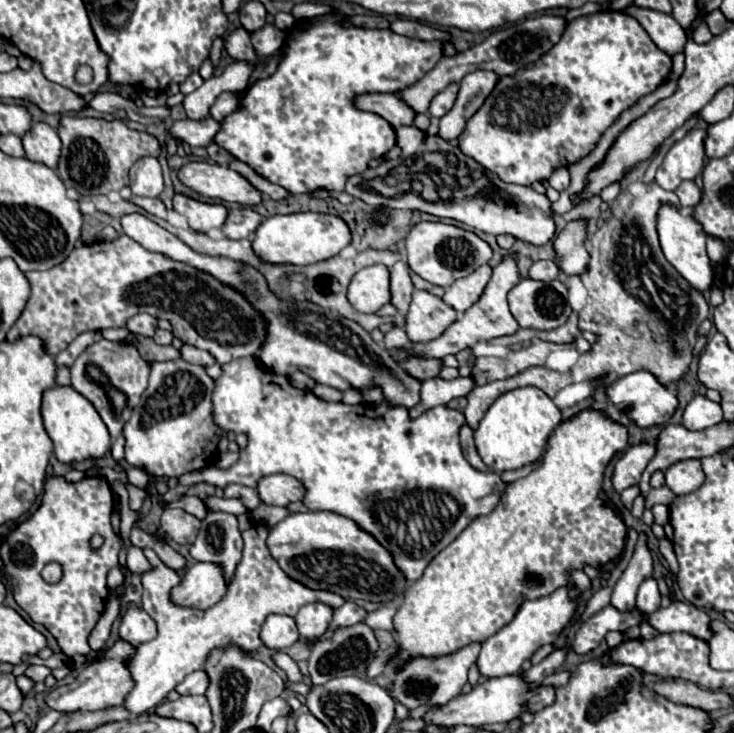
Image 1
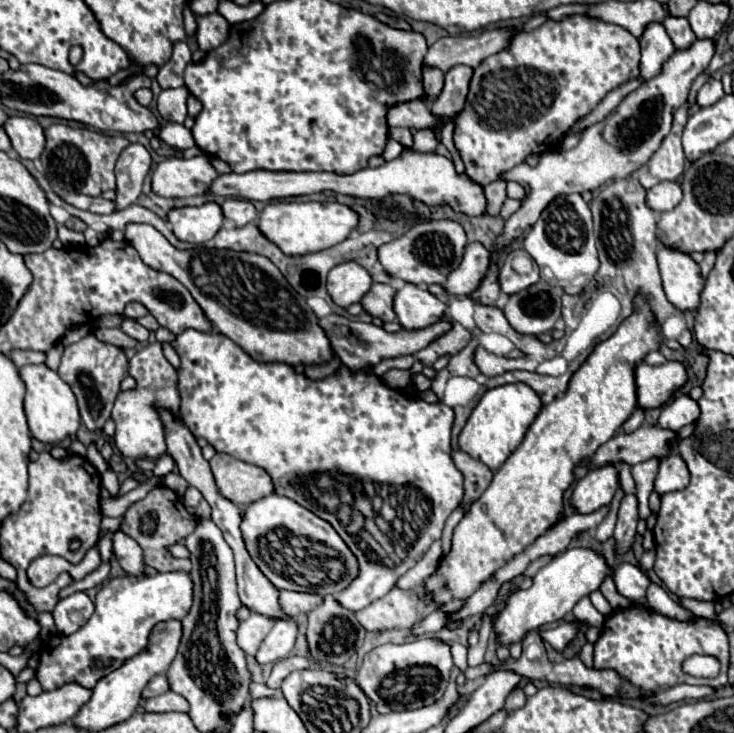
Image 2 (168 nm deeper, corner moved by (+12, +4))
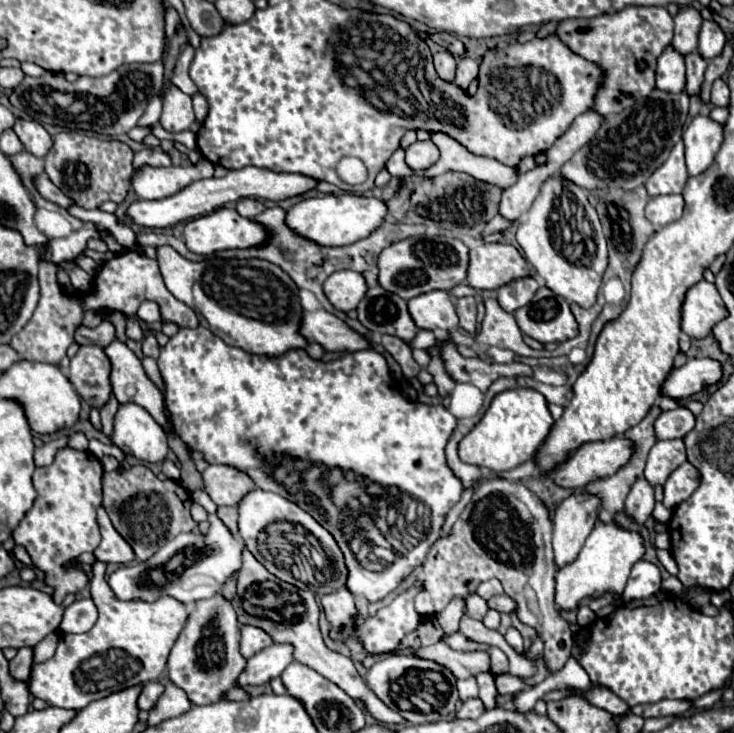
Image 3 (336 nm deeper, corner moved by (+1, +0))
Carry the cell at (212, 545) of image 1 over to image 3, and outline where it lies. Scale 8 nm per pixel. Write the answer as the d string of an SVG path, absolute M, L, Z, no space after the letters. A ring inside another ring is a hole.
M221 592L209 600L195 602L195 612L189 616L167 662L169 680L185 690L193 704L215 704L231 688L239 688L239 672L247 666L247 660L239 652L239 632L235 608Z

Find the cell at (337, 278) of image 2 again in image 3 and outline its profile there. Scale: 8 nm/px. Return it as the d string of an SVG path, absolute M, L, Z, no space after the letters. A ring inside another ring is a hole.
M339 270L339 272L335 272L327 278L323 288L325 288L325 294L327 294L329 302L337 310L349 312L349 310L355 310L359 300L365 296L367 282L365 282L361 272Z

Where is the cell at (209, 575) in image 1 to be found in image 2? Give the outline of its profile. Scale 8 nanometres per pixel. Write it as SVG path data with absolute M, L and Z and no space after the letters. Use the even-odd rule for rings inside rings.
M146 567L145 576L129 576L108 580L96 594L94 614L70 636L56 636L40 650L40 666L36 678L42 690L56 690L64 684L80 684L94 688L102 676L118 670L126 660L148 648L148 638L156 624L182 620L192 606L192 580L186 572L161 573Z

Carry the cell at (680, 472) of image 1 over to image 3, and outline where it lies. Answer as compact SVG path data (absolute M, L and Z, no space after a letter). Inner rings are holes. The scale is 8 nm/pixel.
M685 462L681 464L665 482L663 490L665 490L665 498L663 498L663 504L665 508L673 510L677 504L681 504L683 500L687 500L699 486L699 470L691 464L691 462Z

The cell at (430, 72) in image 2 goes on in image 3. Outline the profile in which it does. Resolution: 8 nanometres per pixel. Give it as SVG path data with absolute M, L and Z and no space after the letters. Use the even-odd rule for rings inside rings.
M439 52L433 58L435 58L435 70L437 70L439 78L447 80L447 82L453 82L453 78L455 78L455 66L457 66L457 62L453 60L453 56L447 54L447 52Z

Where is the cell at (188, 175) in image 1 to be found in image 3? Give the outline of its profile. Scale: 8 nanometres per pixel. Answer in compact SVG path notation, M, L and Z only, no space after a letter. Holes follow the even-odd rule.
M201 158L197 164L191 166L167 166L167 168L151 168L143 166L133 172L131 188L137 192L141 200L161 200L181 192L191 182L201 178L211 178L215 166Z

